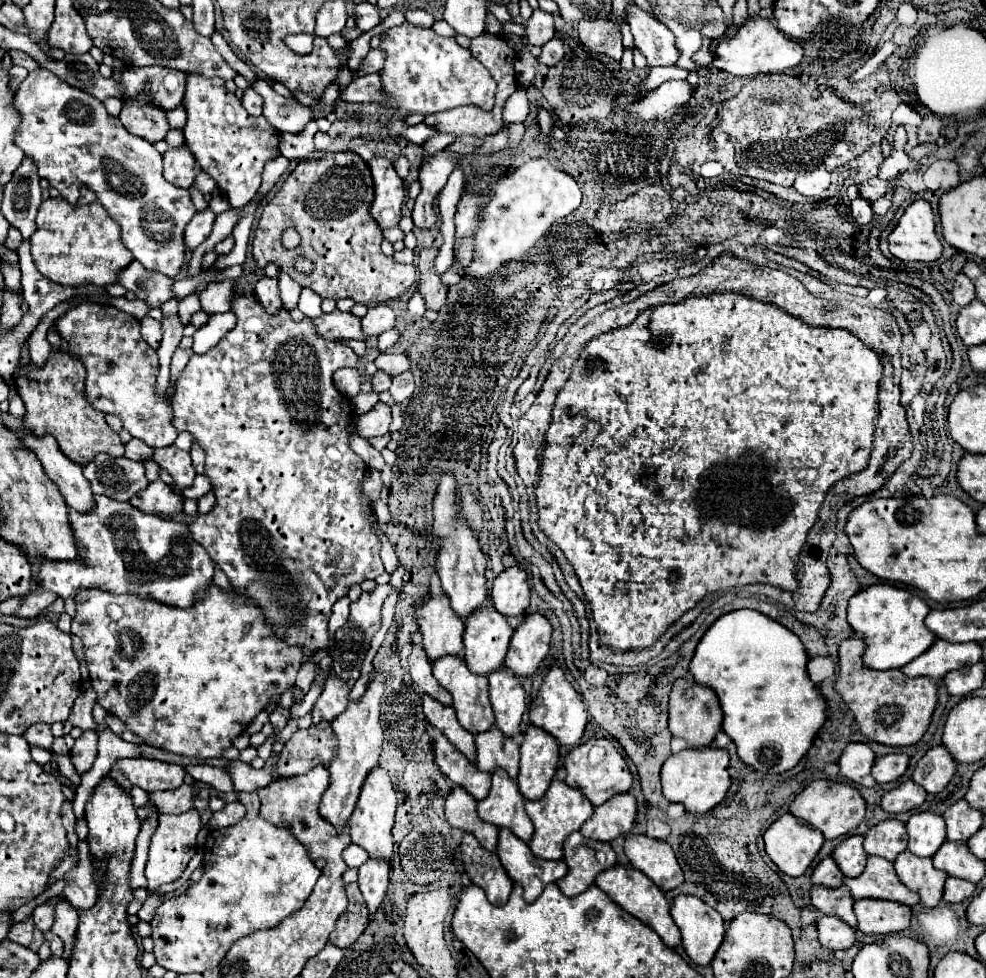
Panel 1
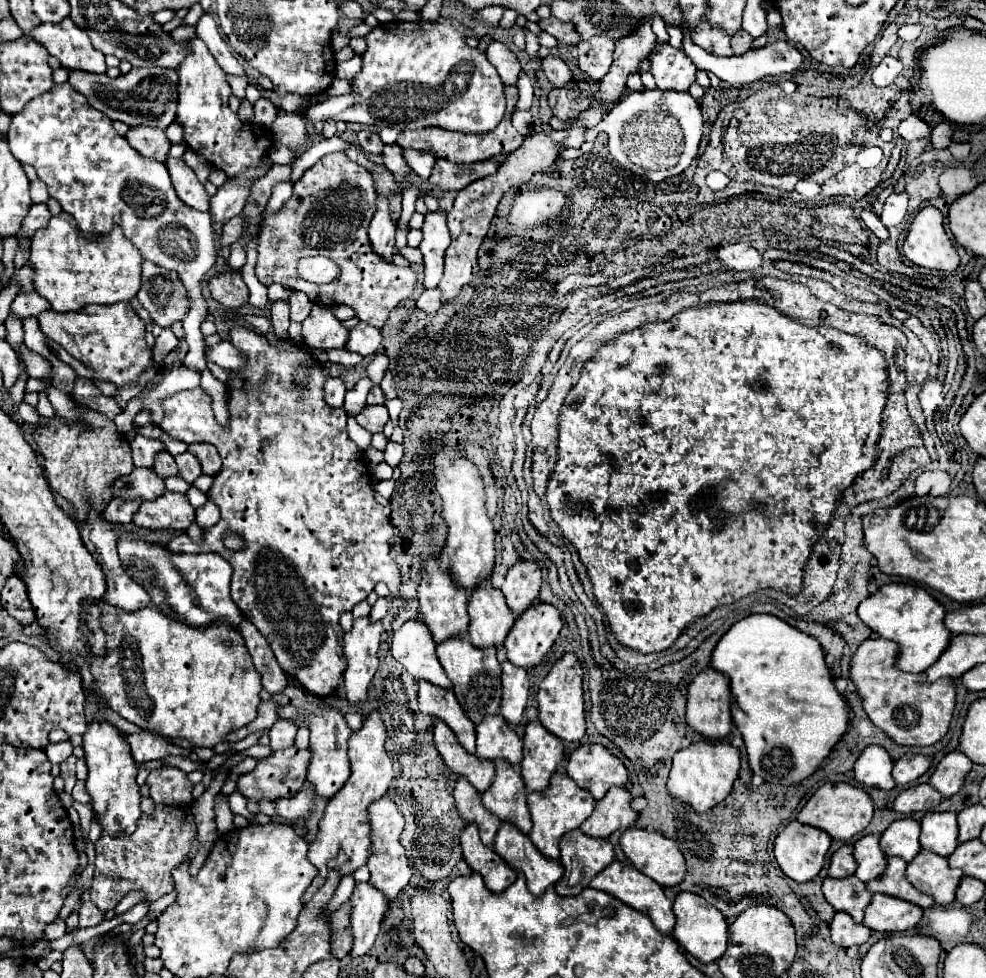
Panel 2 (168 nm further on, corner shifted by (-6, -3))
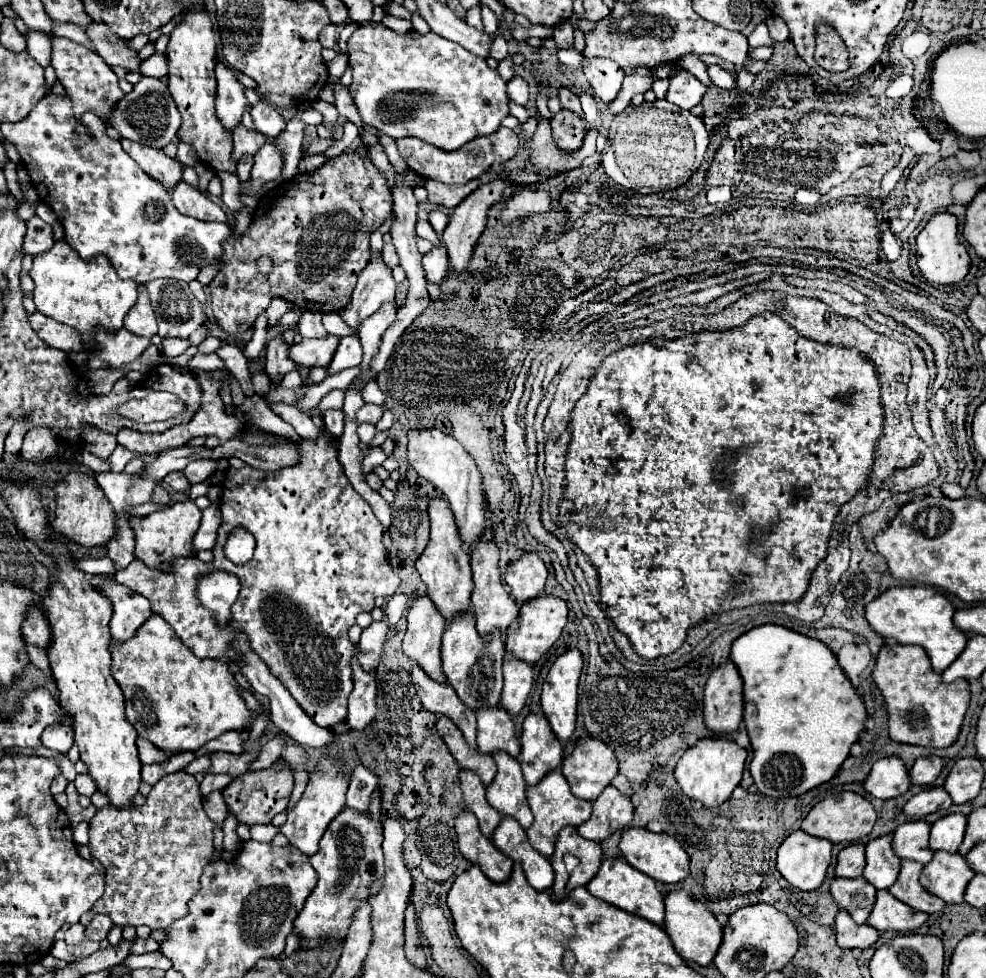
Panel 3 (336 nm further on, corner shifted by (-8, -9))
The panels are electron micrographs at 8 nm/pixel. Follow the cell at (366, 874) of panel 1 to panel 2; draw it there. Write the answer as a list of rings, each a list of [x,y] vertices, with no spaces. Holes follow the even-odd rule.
[[[359,882],[351,896],[351,904],[351,926],[355,938],[351,956],[361,956],[373,946],[389,902],[385,902],[385,894],[381,894],[371,882]]]

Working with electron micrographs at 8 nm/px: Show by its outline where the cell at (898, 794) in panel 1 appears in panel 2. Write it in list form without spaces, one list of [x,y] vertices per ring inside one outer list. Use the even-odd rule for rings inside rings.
[[[917,784],[911,786],[907,790],[903,790],[893,804],[895,812],[903,812],[903,814],[911,814],[911,812],[929,812],[931,808],[935,808],[939,802],[943,800],[943,796],[931,788],[929,784]]]

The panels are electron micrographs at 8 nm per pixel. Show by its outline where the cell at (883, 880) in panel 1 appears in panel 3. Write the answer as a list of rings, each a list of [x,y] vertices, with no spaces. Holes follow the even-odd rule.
[[[903,860],[903,866],[901,866],[901,872],[899,872],[899,878],[897,882],[889,888],[889,892],[905,902],[907,906],[919,910],[919,912],[927,912],[927,914],[933,914],[933,912],[939,912],[947,902],[933,896],[931,892],[927,892],[921,884],[919,884],[919,874],[923,870],[923,864],[915,862],[915,860]]]

